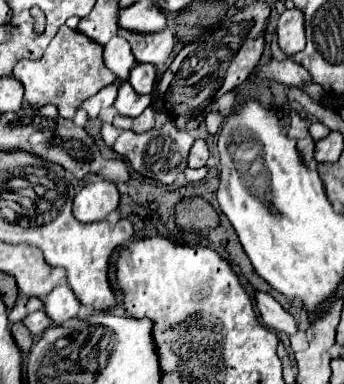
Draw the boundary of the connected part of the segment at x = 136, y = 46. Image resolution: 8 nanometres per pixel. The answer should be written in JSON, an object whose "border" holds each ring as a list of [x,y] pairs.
{"border":[[[166,27],[164,31],[156,31],[156,33],[134,33],[132,37],[128,37],[128,43],[132,45],[138,63],[152,63],[160,67],[172,53],[174,47],[172,39],[174,33]]]}

